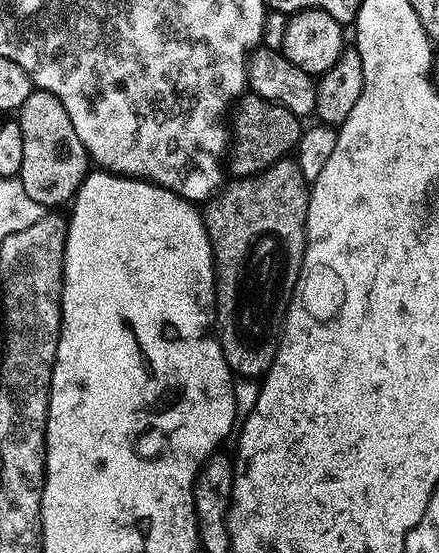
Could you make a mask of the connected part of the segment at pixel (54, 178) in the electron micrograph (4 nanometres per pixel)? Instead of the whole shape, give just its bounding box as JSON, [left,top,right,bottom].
[16,89,90,209]

